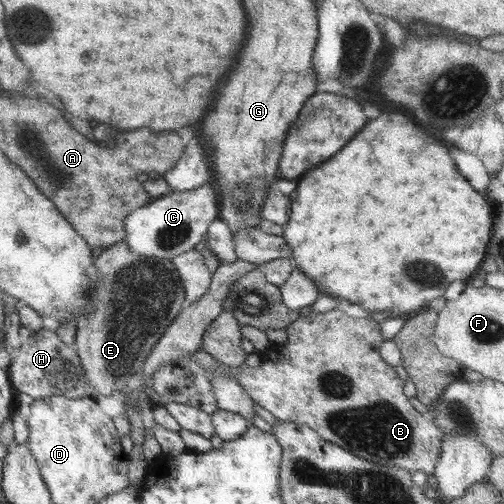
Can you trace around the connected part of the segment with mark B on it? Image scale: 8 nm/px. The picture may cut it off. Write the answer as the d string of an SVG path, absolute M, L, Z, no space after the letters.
M338 309L328 310L327 312L312 311L305 316L299 317L291 322L286 328L287 340L284 344L273 344L264 352L258 352L261 359L261 365L257 367L250 367L246 364L239 367L228 367L227 370L231 372L233 379L250 395L254 402L257 402L262 408L271 412L272 415L280 422L296 422L299 425L306 425L312 430L315 430L324 440L341 446L344 450L349 450L352 454L363 458L364 460L375 462L380 466L395 466L413 472L425 472L426 474L434 474L435 464L438 462L438 457L441 453L441 444L443 443L443 432L440 431L433 424L433 420L429 415L424 415L418 410L414 409L410 403L408 396L404 395L402 388L404 383L402 379L396 375L396 371L392 366L386 364L379 353L381 344L385 341L380 332L380 324L372 317L353 318L344 311Z

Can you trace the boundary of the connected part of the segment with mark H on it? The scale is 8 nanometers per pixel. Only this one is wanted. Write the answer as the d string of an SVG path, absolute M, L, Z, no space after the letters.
M44 326L31 332L28 340L16 349L6 369L12 386L19 393L24 392L34 399L54 395L75 399L89 396L90 386L77 352L70 348L70 344L65 344L54 331L45 329Z

